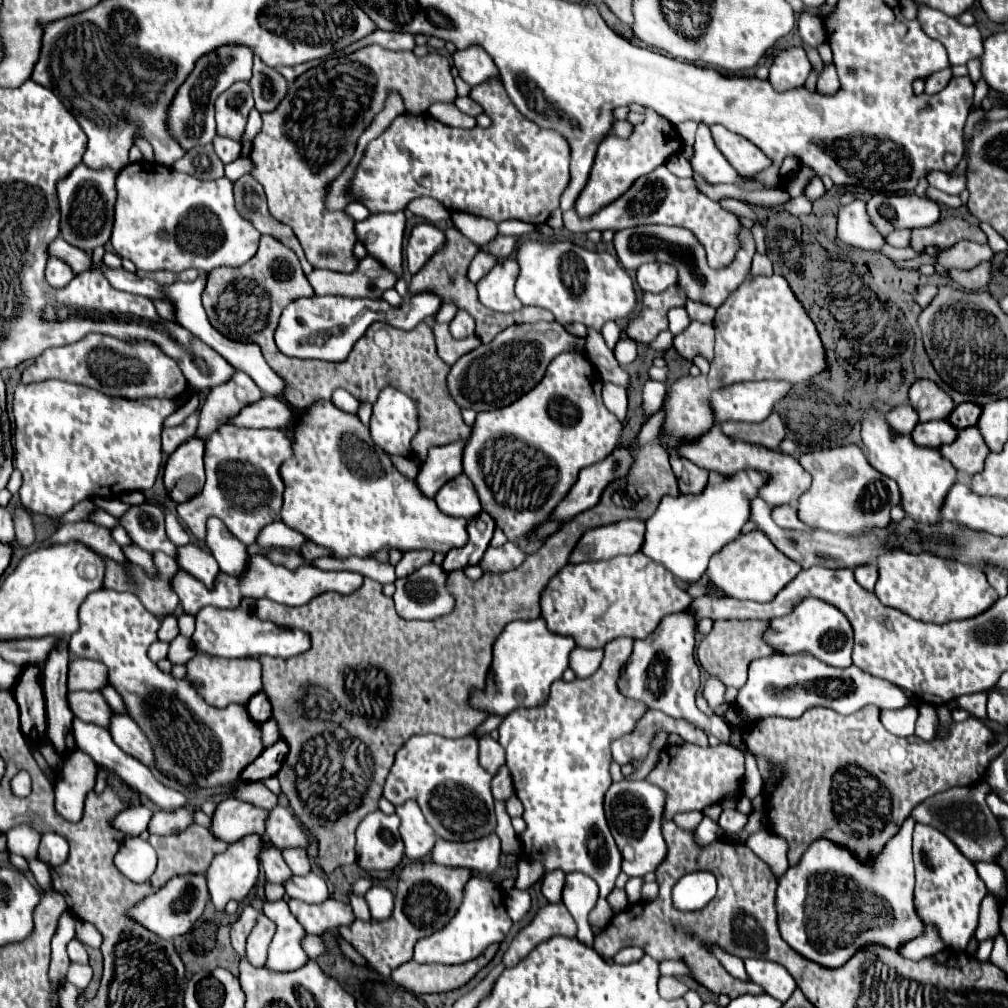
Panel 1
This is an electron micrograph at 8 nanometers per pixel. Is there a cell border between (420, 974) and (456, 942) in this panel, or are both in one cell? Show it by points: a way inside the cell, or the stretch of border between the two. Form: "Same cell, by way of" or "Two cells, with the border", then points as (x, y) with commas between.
Two cells, with the border (413, 960), (444, 965), (466, 964), (468, 961), (481, 957), (482, 953), (486, 952), (486, 949), (499, 944)

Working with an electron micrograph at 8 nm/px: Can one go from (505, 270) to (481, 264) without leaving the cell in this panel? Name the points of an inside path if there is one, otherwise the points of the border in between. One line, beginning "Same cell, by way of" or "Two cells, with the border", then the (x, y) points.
Two cells, with the border (476, 284), (480, 279), (482, 279), (482, 277), (484, 277), (484, 275), (487, 275), (499, 263), (499, 260)

